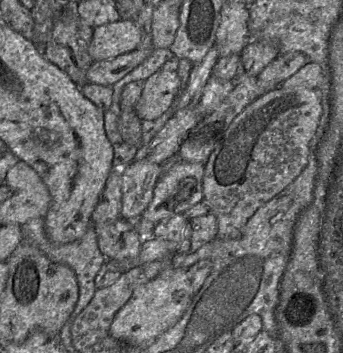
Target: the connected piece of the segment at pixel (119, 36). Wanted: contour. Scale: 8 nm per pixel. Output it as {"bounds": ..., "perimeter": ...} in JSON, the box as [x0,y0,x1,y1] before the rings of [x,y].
{"bounds":[88,19,141,61],"perimeter":[[[132,19],[95,27],[88,52],[93,61],[112,59],[118,55],[138,49],[141,31]]]}

